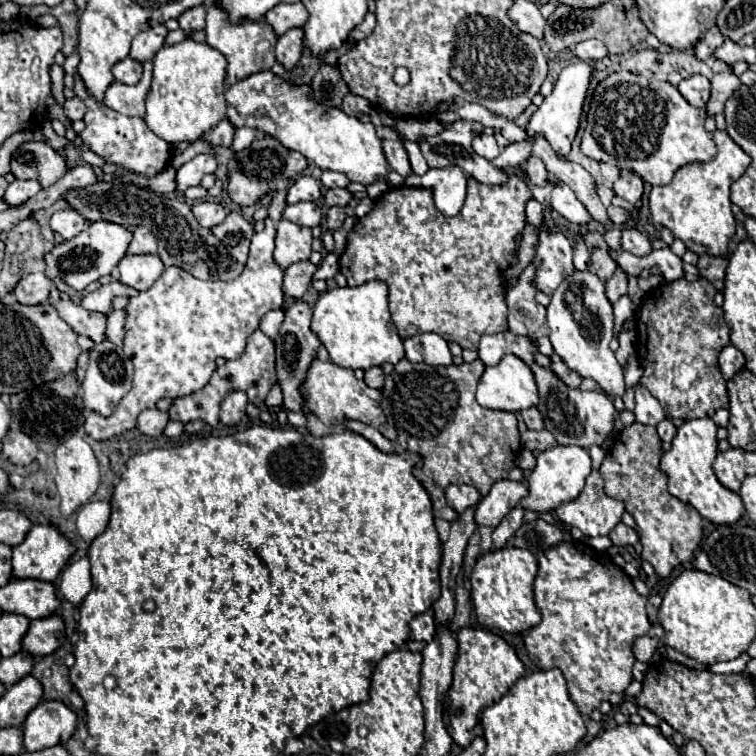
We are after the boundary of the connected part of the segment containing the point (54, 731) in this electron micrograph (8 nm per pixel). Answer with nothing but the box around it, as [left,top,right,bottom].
[25,701,77,751]

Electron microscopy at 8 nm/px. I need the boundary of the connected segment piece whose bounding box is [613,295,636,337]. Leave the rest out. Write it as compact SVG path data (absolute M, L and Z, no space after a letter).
M621 297L617 303L613 304L614 311L614 336L618 337L619 329L622 328L623 321L635 317L636 306L630 297Z

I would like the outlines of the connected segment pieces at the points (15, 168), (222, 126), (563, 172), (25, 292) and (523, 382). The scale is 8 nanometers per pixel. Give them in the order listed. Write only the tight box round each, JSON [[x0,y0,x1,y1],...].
[[11,141,67,187],[201,119,235,147],[531,139,611,225],[13,271,53,305],[477,355,537,413]]

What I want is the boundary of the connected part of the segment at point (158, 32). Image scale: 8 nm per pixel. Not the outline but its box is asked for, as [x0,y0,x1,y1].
[131,25,167,63]

